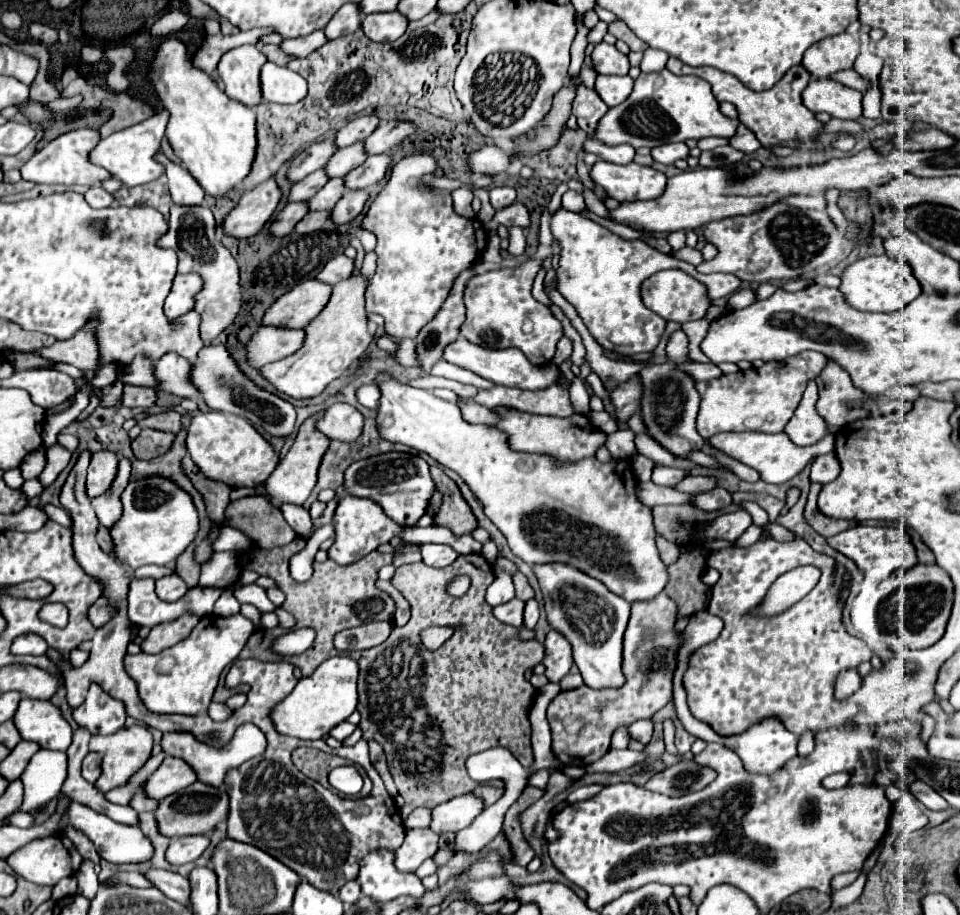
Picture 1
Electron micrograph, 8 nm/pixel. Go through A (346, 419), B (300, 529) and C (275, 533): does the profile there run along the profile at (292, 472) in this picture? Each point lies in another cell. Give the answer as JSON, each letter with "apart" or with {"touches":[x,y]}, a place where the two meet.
{"A":{"touches":[321,431]},"B":{"touches":[291,504]},"C":{"touches":[270,503]}}

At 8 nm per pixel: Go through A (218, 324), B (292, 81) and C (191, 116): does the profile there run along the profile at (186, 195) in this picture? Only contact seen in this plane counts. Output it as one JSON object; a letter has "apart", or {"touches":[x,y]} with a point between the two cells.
{"A":{"touches":[188,206]},"B":"apart","C":{"touches":[193,177]}}

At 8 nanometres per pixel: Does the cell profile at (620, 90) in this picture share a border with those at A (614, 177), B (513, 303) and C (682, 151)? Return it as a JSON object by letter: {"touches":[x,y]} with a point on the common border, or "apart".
{"A":"apart","B":"apart","C":"apart"}

